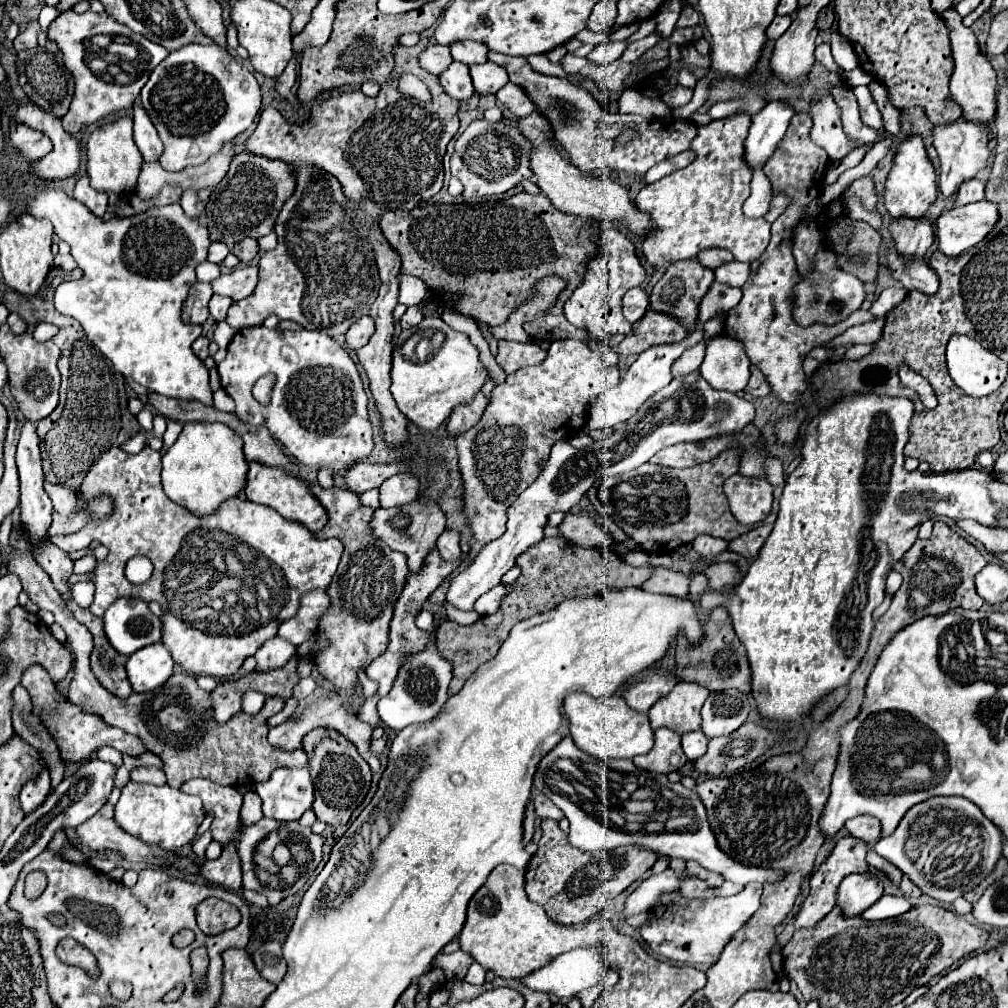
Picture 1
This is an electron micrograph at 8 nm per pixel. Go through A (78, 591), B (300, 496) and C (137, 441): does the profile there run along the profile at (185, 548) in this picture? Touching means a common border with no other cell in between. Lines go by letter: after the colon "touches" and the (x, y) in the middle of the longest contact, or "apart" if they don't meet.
A: touches (94, 593)
B: touches (281, 515)
C: touches (132, 453)

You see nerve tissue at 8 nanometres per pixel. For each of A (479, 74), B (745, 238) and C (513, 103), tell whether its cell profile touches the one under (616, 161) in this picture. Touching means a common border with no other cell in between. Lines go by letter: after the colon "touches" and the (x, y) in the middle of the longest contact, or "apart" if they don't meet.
A: touches (502, 67)
B: touches (694, 138)
C: touches (526, 93)

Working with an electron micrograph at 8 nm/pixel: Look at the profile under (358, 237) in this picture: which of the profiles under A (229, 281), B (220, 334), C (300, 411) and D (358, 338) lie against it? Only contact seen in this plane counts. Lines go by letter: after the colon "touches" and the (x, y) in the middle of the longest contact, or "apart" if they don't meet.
A: touches (255, 287)
B: touches (230, 326)
C: touches (320, 331)
D: touches (355, 321)

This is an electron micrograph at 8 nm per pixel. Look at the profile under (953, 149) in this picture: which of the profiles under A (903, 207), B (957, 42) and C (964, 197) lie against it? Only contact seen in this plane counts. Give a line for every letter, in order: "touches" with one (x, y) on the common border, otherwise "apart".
A: touches (937, 182)
B: touches (978, 121)
C: touches (964, 182)

